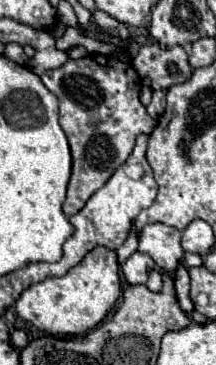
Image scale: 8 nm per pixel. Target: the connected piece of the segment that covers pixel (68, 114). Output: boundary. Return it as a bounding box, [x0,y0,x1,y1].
[41,54,157,216]

